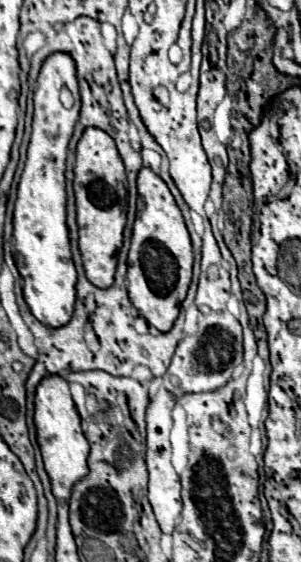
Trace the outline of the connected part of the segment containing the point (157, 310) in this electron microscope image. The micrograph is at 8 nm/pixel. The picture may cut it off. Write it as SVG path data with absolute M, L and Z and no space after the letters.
M142 167L138 173L138 207L136 207L136 221L132 229L132 243L128 253L128 295L138 313L154 325L158 331L168 331L172 323L178 317L180 303L186 297L188 285L192 279L192 245L190 235L184 225L184 217L168 189L168 185L162 181L158 173L154 173L150 167Z

